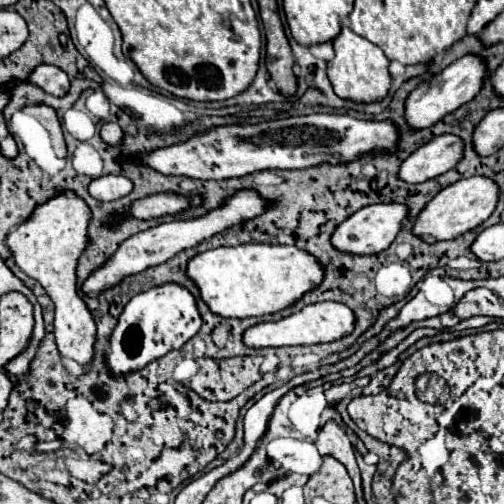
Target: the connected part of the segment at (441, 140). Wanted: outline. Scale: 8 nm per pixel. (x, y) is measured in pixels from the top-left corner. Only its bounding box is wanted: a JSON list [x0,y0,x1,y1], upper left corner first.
[397,135,463,183]

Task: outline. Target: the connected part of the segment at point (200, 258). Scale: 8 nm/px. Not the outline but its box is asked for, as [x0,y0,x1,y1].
[185,243,323,317]

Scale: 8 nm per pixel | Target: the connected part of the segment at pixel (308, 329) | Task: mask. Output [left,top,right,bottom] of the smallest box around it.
[243,301,355,349]

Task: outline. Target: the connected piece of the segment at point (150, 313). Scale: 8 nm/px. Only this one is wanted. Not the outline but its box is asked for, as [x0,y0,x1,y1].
[105,283,201,377]

